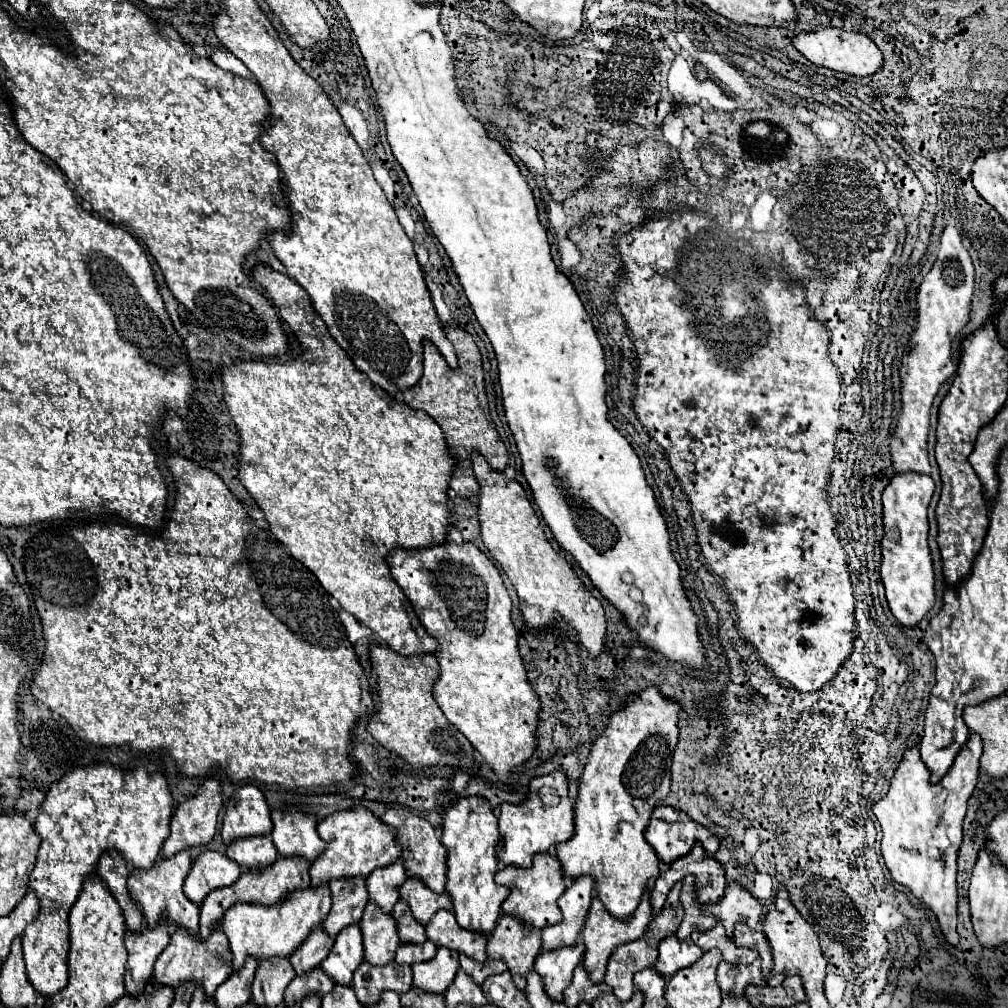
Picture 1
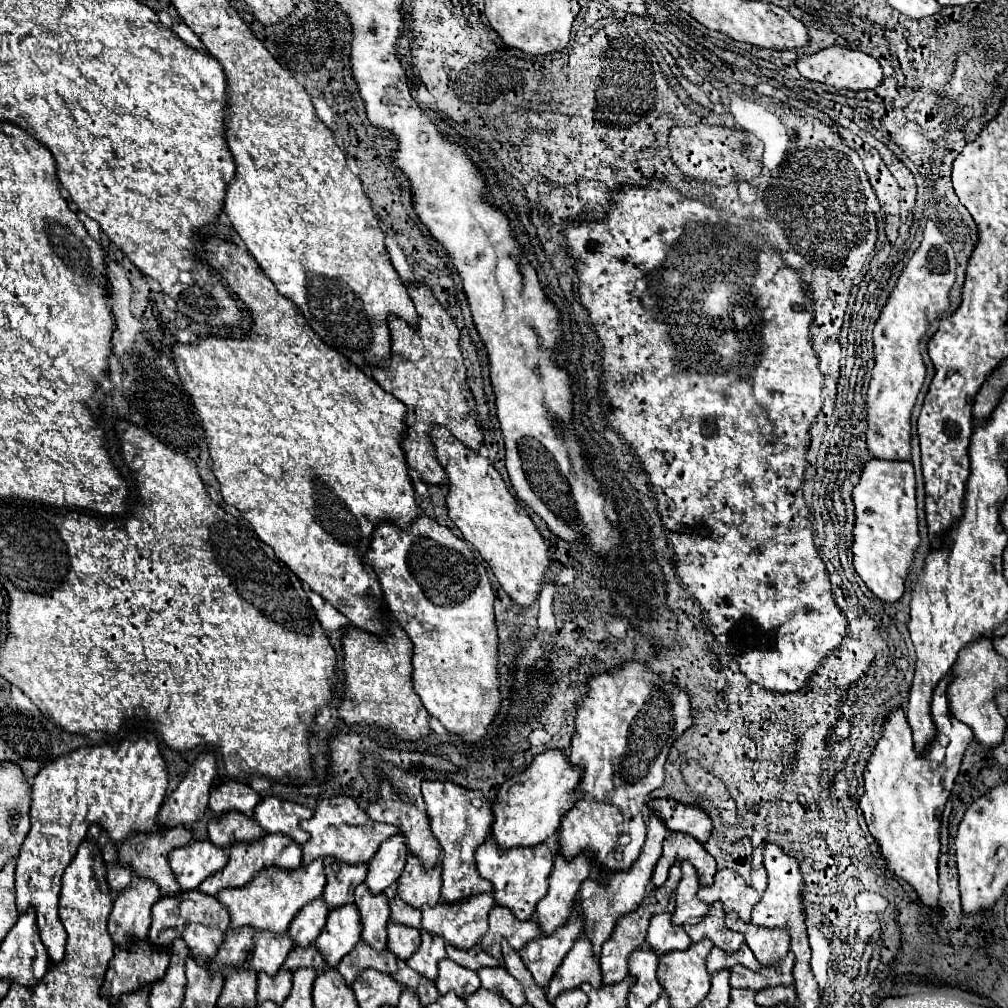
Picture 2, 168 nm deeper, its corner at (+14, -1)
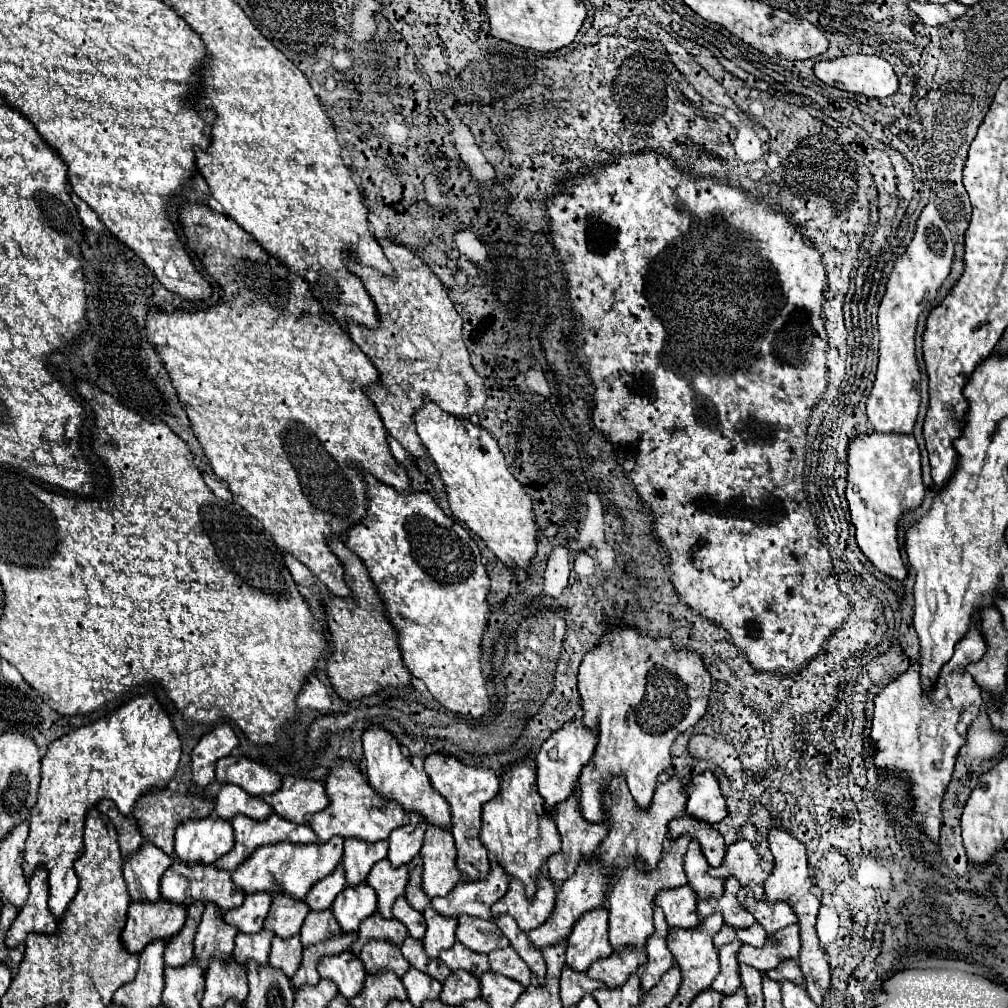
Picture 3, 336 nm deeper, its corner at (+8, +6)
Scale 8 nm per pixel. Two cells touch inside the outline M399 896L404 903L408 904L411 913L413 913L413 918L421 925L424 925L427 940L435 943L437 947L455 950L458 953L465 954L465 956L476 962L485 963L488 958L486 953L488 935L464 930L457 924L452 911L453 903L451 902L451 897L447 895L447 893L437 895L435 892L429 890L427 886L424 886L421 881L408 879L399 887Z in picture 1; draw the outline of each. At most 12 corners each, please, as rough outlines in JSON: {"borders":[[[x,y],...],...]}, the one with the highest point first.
{"borders":[[[416,879],[399,896],[413,918],[429,924],[439,910],[452,911],[451,897],[437,895]],[[453,911],[424,925],[427,940],[476,962],[487,960],[488,935],[464,930]]]}

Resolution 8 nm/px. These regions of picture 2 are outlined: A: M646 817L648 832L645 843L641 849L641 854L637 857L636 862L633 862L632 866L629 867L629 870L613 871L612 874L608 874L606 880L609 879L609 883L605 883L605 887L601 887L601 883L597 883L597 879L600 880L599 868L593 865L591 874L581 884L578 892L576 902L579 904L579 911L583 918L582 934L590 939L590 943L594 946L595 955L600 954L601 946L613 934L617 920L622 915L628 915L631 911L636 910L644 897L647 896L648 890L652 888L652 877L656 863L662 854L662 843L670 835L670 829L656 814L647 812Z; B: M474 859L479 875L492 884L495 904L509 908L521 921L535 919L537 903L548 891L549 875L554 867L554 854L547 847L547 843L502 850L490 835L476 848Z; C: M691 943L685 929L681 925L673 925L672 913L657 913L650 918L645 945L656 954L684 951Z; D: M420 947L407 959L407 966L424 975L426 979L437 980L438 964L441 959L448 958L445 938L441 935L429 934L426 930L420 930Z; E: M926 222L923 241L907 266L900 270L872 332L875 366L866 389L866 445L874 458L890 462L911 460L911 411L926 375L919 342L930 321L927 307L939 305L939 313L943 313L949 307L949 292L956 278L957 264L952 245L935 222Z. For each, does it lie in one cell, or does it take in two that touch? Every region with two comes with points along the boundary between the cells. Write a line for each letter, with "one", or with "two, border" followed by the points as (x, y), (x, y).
A: one
B: one
C: one
D: one
E: one

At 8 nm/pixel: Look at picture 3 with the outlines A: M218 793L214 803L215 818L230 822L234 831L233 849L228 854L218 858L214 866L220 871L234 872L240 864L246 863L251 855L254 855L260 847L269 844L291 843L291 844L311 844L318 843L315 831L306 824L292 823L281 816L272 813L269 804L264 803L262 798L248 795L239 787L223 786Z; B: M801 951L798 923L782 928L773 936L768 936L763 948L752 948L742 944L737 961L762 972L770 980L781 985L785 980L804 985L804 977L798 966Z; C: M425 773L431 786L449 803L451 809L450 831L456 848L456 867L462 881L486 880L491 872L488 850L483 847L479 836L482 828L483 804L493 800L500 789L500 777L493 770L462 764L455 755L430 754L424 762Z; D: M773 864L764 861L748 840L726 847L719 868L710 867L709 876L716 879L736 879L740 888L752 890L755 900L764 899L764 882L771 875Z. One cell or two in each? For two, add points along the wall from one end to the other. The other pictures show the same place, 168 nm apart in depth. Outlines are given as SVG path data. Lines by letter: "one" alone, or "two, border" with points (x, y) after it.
A: two, border (272, 813), (260, 821), (242, 814), (238, 814), (229, 821)
B: two, border (796, 960), (786, 959), (777, 967), (763, 973)
C: one
D: one

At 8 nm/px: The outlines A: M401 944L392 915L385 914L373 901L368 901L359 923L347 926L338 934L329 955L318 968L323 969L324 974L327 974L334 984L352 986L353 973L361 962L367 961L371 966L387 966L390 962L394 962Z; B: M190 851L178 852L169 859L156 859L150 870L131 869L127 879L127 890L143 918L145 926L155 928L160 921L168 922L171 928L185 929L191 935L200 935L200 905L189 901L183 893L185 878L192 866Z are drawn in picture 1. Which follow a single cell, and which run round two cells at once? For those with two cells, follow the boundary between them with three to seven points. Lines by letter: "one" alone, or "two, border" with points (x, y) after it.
A: two, border (358, 924), (362, 942), (364, 960)
B: one

